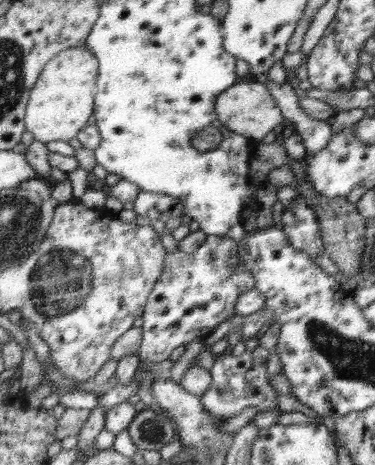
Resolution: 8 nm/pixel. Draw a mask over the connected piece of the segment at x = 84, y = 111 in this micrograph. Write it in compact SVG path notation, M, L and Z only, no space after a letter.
M74 47L61 52L53 58L42 73L41 80L33 90L27 126L35 139L44 143L54 141L73 141L90 124L90 116L94 116L97 109L97 82L101 77L101 60L88 47Z

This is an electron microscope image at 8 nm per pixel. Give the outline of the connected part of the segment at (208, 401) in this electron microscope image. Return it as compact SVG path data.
M257 345L254 350L245 350L245 353L234 356L221 355L211 370L214 382L212 388L202 396L205 408L223 418L234 418L242 414L249 406L262 411L277 406L276 391L271 387L266 372L268 350L262 345Z

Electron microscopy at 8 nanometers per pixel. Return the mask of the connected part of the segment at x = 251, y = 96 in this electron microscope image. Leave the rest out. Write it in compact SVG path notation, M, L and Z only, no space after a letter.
M260 79L255 81L255 82L244 82L242 80L240 80L236 85L234 85L234 87L232 87L232 89L229 89L228 91L226 91L225 94L222 94L222 97L220 97L220 99L218 99L218 103L216 103L216 108L219 114L219 117L221 118L221 122L230 130L243 134L244 136L246 136L247 139L251 139L251 140L256 140L256 141L262 141L262 139L264 138L264 136L266 136L266 134L268 134L268 132L272 132L272 130L274 130L274 128L276 128L276 126L278 126L278 124L280 124L280 122L282 122L282 115L280 114L280 109L278 108L278 106L276 106L276 102L277 100L273 98L273 96L270 94L269 88L264 84L264 79L263 79L263 84L260 84Z

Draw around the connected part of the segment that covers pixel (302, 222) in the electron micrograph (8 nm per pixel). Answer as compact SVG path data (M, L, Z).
M304 195L284 206L281 223L275 226L285 232L290 245L310 258L316 258L324 250L317 214Z

